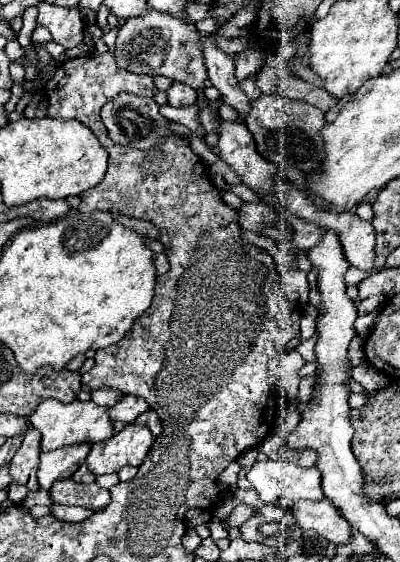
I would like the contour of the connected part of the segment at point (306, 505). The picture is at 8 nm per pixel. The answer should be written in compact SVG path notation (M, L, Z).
M328 499L298 501L292 507L292 513L304 531L318 531L318 535L322 535L330 543L344 545L352 539L350 525L344 523L344 519L340 519L340 513L332 507L332 503L328 503Z

